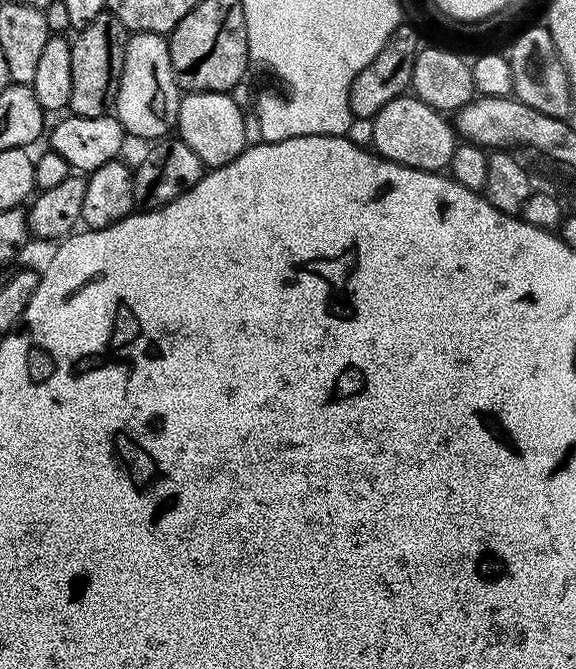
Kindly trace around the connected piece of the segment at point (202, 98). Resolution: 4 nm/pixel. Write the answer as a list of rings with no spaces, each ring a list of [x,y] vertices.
[[[189,92],[181,95],[175,131],[179,140],[186,142],[186,146],[198,154],[205,169],[221,168],[234,162],[234,158],[238,158],[249,143],[244,112],[236,105],[234,97],[226,92]]]

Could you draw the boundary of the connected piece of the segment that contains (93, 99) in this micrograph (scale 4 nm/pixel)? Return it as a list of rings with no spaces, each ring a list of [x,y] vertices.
[[[102,11],[90,26],[79,29],[71,41],[72,61],[70,70],[74,76],[74,86],[70,90],[68,108],[71,115],[82,118],[98,118],[107,116],[113,111],[118,86],[122,78],[122,66],[126,62],[126,46],[129,30],[118,22],[116,15],[110,11]]]

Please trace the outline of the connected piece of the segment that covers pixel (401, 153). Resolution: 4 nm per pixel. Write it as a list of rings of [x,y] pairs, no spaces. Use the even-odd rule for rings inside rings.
[[[405,94],[386,102],[378,115],[370,121],[372,144],[377,156],[392,160],[402,166],[417,168],[423,172],[440,172],[452,163],[452,155],[458,143],[458,133],[443,112],[435,112],[415,95]]]

